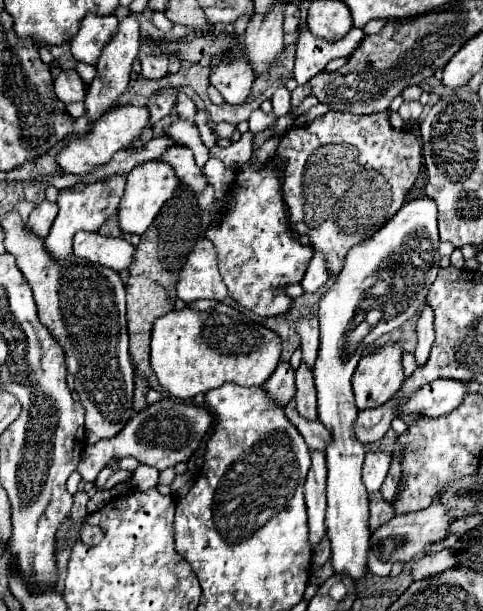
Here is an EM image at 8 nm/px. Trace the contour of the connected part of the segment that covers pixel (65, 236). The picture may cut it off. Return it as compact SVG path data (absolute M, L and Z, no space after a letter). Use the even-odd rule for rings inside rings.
M115 174L105 180L97 180L93 184L87 184L83 190L61 190L57 204L59 204L59 214L51 226L49 236L45 238L45 246L53 258L67 258L71 256L71 246L73 246L73 236L77 230L87 230L87 232L97 232L99 226L117 212L119 200L125 190L125 176Z

